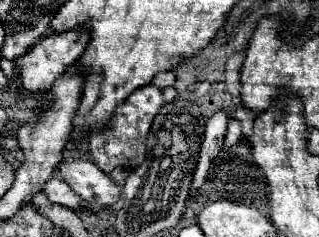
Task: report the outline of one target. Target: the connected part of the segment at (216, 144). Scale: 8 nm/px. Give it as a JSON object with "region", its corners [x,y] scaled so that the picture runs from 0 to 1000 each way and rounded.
{"region":[[[683,464],[683,473],[671,473],[671,489],[652,498],[652,515],[646,515],[646,565],[639,565],[639,608],[633,608],[627,667],[621,667],[621,709],[608,726],[602,802],[621,802],[639,776],[665,675],[677,667],[677,650],[702,616],[708,532],[715,532],[715,473],[708,464]]]}

